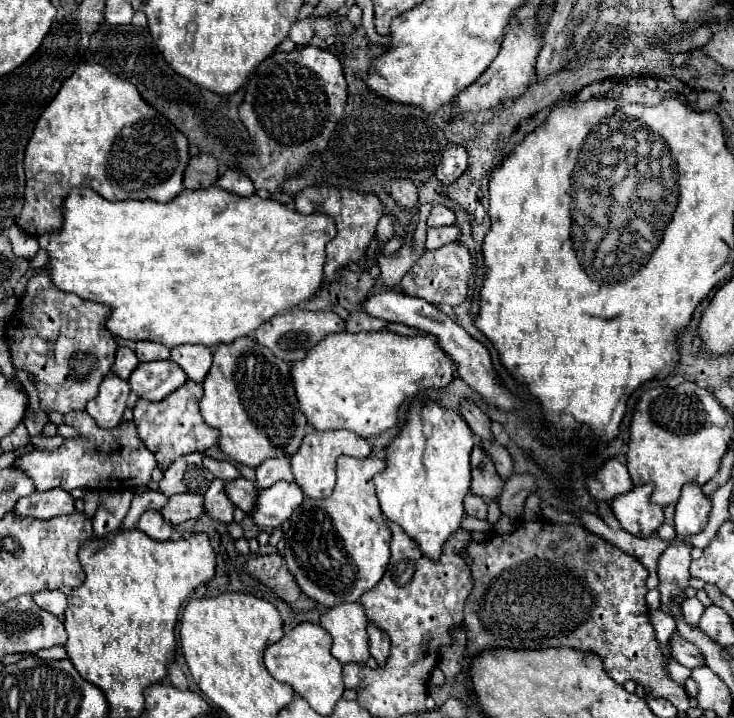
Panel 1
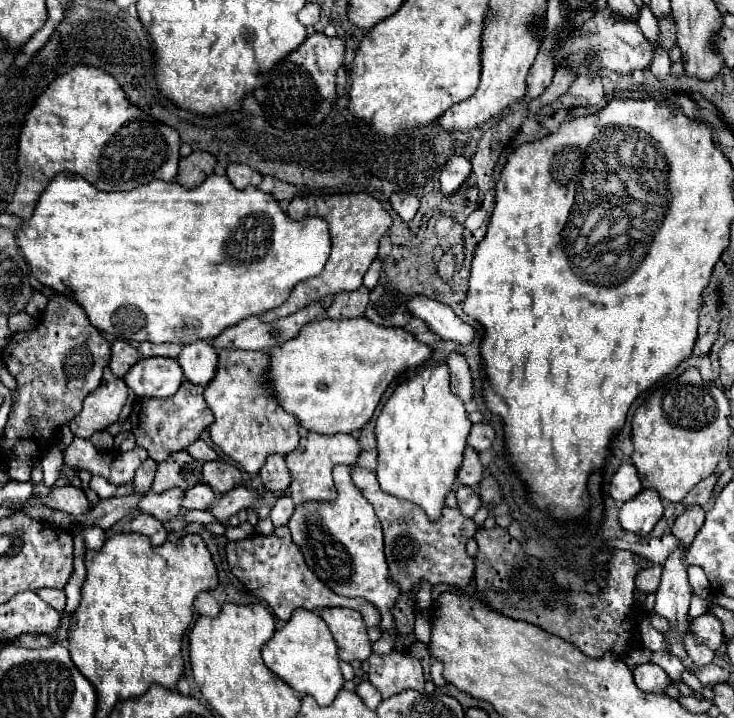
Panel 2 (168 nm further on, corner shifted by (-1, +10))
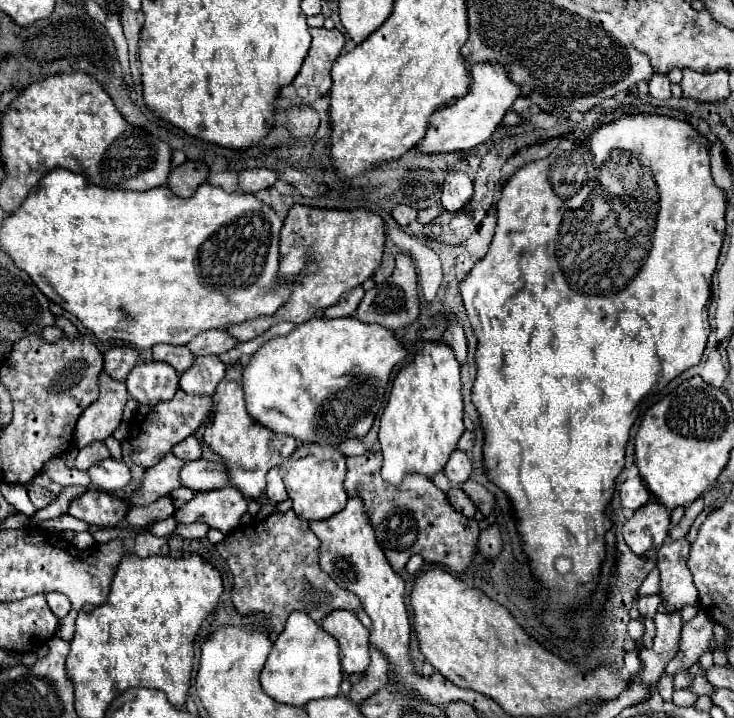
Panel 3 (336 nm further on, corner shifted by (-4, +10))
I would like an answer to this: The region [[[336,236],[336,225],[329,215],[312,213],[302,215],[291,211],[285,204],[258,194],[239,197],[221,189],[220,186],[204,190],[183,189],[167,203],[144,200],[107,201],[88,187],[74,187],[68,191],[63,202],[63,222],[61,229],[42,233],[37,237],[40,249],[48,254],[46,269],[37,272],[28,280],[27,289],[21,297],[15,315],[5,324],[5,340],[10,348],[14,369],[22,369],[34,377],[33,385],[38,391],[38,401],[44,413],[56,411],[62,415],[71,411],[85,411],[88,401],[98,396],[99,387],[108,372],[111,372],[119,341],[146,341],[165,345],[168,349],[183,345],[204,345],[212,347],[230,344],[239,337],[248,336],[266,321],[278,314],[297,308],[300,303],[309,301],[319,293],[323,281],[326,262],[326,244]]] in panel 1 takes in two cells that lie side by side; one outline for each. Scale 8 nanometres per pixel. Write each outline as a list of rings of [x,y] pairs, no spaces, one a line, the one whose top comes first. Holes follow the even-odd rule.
[[[220,186],[209,187],[204,190],[183,189],[167,203],[144,200],[107,201],[96,191],[88,187],[74,187],[68,191],[63,202],[63,222],[61,229],[42,233],[37,237],[40,249],[48,254],[48,265],[52,283],[65,293],[79,295],[84,300],[98,302],[110,306],[105,320],[106,329],[118,341],[146,341],[165,345],[168,349],[183,345],[204,345],[212,347],[219,344],[230,344],[239,337],[248,336],[266,321],[278,314],[297,308],[300,303],[309,301],[319,293],[323,281],[324,265],[326,262],[326,244],[336,236],[336,225],[329,215],[312,213],[302,215],[298,211],[291,211],[285,204],[272,198],[266,199],[258,194],[251,197],[239,197],[221,189]]]
[[[47,269],[40,270],[30,280],[21,297],[15,315],[5,324],[5,340],[10,348],[14,369],[22,369],[34,377],[33,385],[38,391],[38,401],[44,413],[56,411],[62,415],[71,411],[85,411],[88,401],[98,396],[99,387],[111,372],[119,341],[113,338],[105,326],[110,306],[84,300],[79,295],[65,293],[52,283]]]

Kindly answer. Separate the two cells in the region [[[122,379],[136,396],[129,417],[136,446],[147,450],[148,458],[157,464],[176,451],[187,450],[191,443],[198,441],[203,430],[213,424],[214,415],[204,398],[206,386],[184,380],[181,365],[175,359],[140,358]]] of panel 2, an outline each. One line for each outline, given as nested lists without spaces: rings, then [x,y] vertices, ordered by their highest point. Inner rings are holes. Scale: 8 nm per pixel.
[[[140,358],[122,379],[136,398],[166,398],[177,393],[183,383],[184,374],[175,359]]]
[[[183,380],[175,395],[166,398],[136,398],[129,420],[133,425],[132,433],[136,446],[147,450],[148,458],[159,464],[172,453],[187,450],[191,443],[198,441],[203,430],[207,430],[213,424],[214,415],[204,398],[205,388],[204,385]]]

